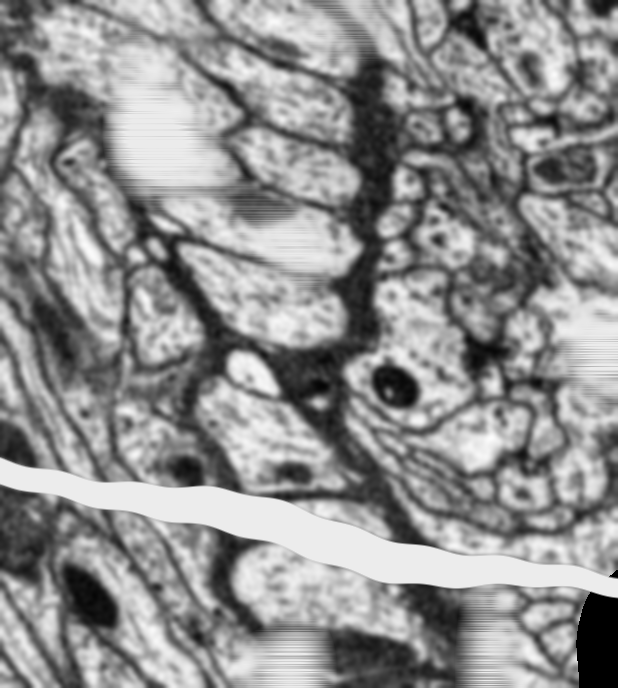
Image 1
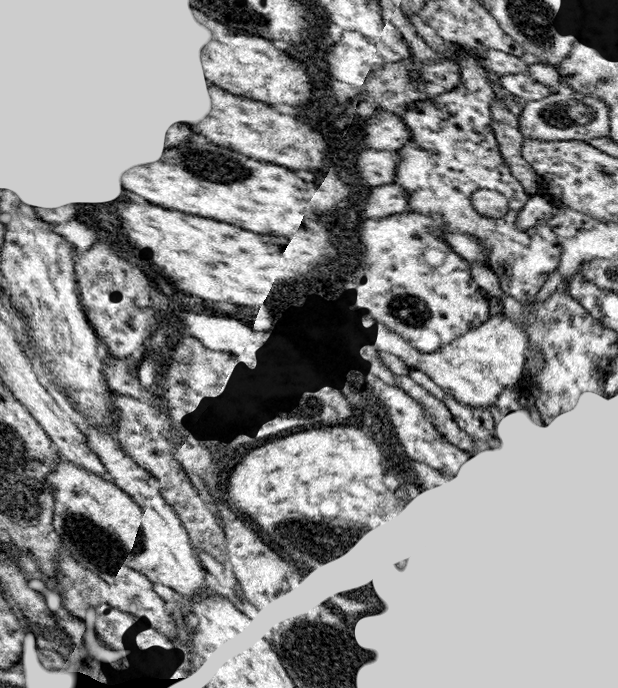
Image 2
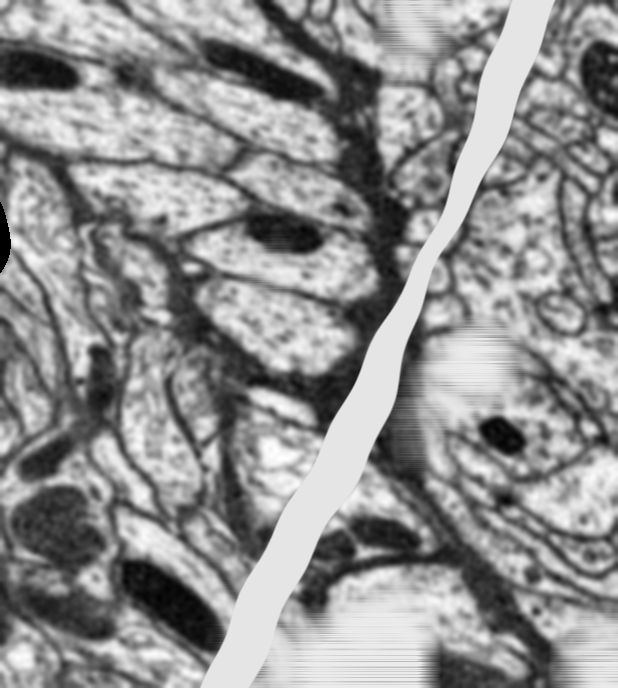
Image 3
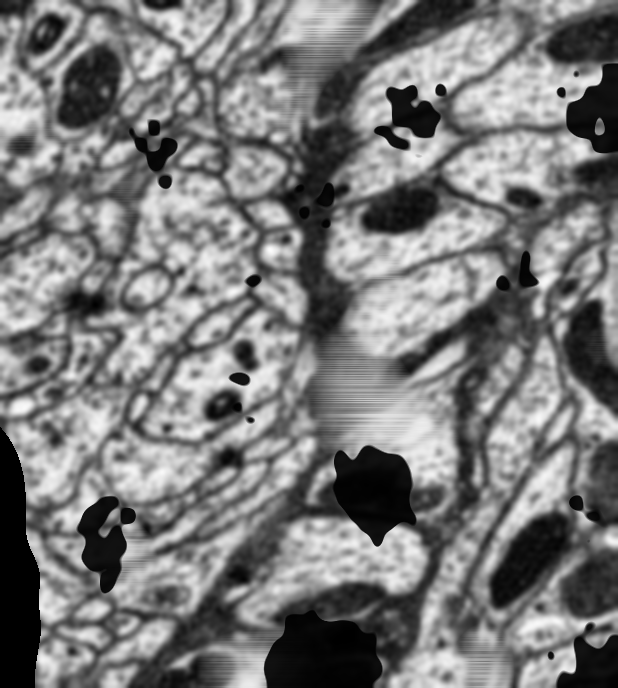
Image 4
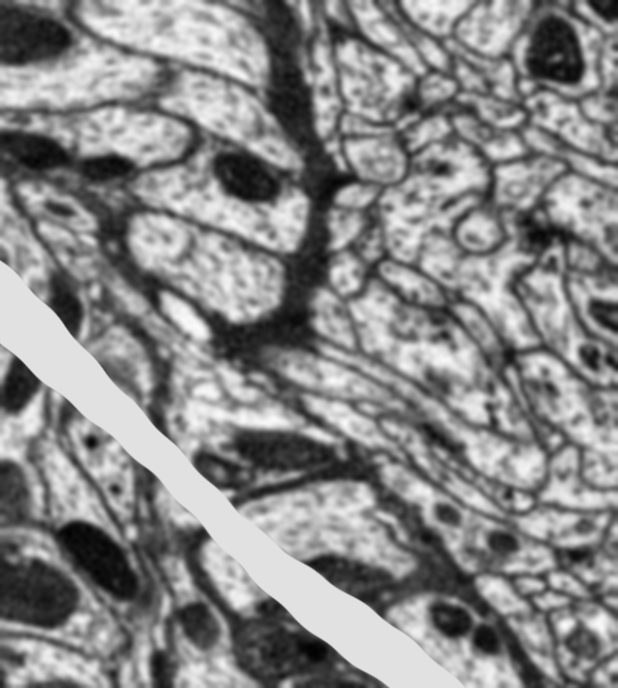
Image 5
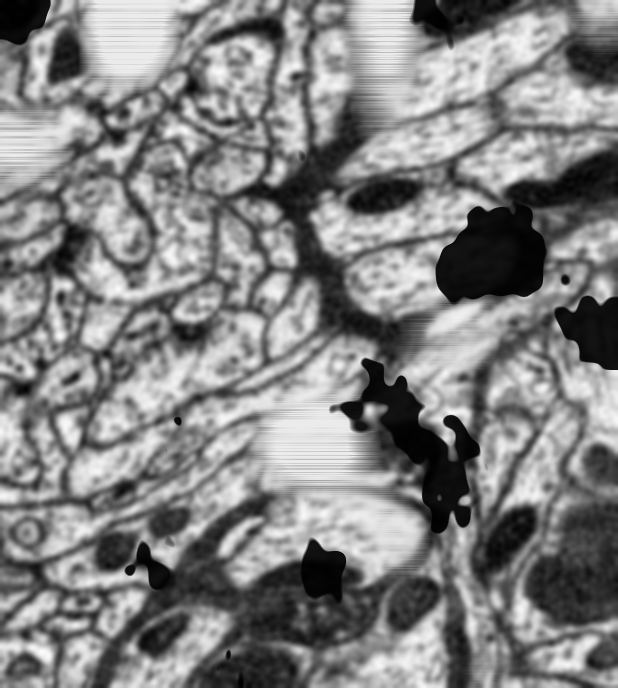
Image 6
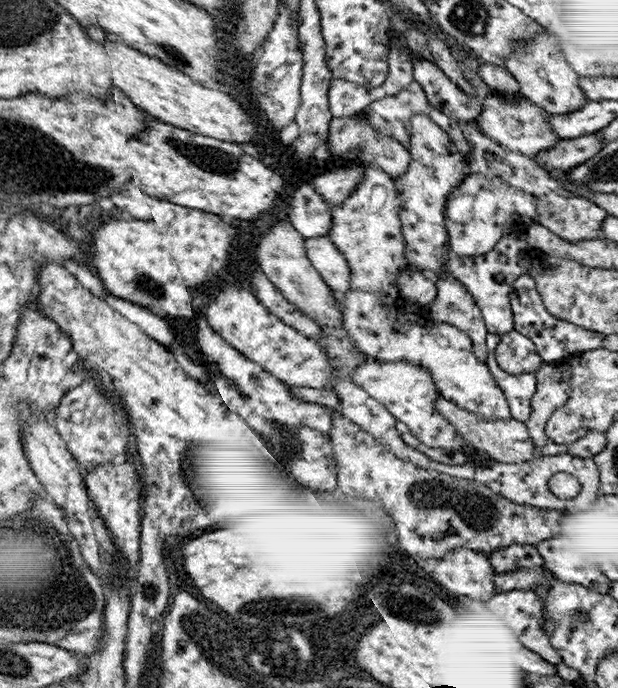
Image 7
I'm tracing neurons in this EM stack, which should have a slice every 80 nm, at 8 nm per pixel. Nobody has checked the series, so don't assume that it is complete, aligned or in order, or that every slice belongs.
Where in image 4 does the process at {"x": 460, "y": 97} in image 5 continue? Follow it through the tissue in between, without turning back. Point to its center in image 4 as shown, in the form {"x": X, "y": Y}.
{"x": 118, "y": 151}

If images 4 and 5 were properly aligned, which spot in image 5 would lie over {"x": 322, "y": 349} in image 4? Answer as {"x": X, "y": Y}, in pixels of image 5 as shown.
{"x": 323, "y": 314}

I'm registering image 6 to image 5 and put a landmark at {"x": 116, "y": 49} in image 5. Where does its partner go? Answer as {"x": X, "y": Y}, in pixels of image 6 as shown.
{"x": 513, "y": 75}

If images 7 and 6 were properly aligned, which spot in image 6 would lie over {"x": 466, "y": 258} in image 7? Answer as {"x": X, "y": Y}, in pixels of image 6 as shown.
{"x": 142, "y": 270}

